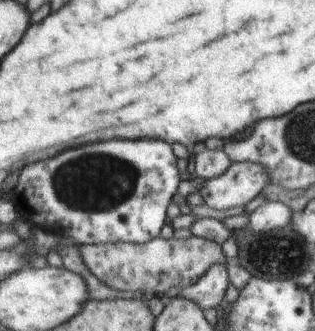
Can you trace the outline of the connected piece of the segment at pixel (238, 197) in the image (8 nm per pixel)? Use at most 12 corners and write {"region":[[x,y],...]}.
{"region":[[231,163],[205,180],[204,204],[245,206],[270,176],[259,163]]}

